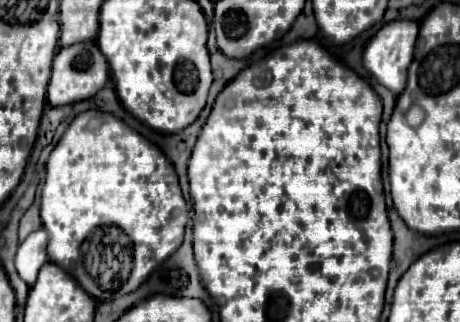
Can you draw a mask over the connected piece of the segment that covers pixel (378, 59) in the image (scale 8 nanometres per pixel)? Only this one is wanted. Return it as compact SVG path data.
M396 19L386 23L368 43L364 51L364 67L382 83L386 89L390 89L394 95L400 95L406 87L406 77L408 77L408 67L412 63L414 55L414 45L418 37L418 21L410 19Z

